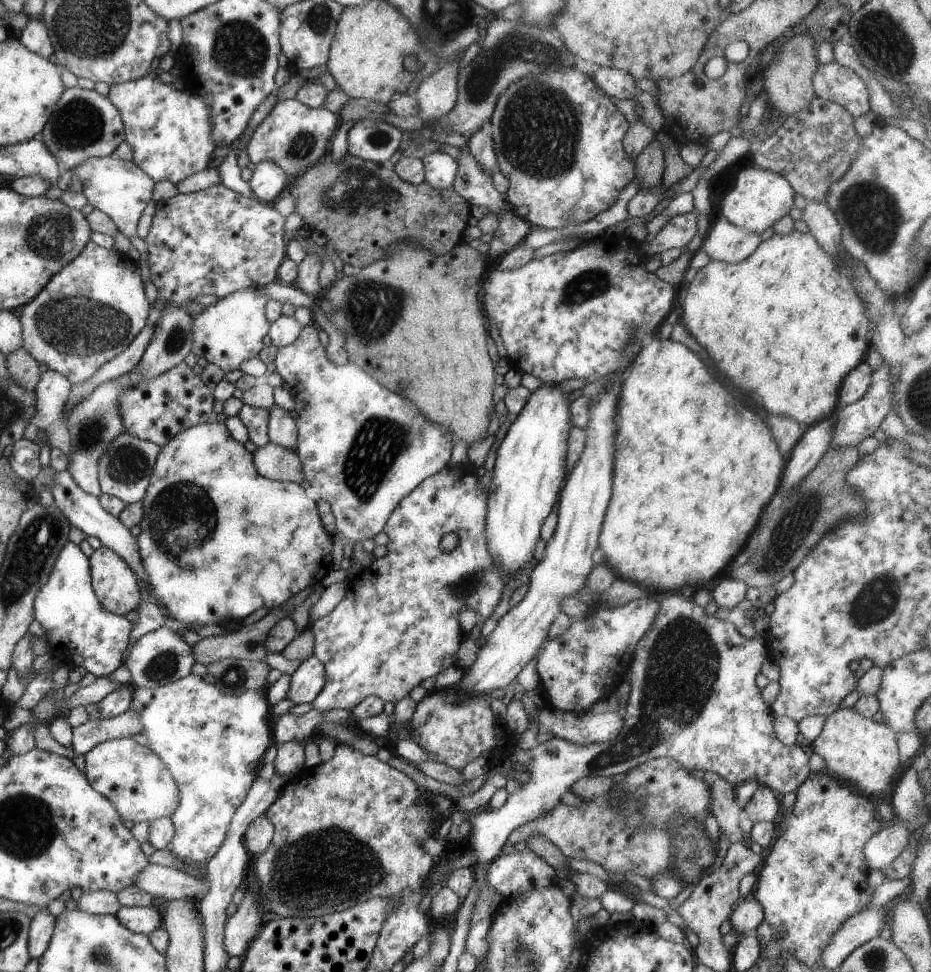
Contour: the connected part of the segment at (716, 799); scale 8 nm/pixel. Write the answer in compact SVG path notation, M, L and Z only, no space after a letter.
M687 770L687 772L693 778L698 778L708 785L710 812L713 814L721 834L725 834L725 838L730 844L746 840L746 836L742 834L739 828L743 812L735 805L735 788L713 771Z

